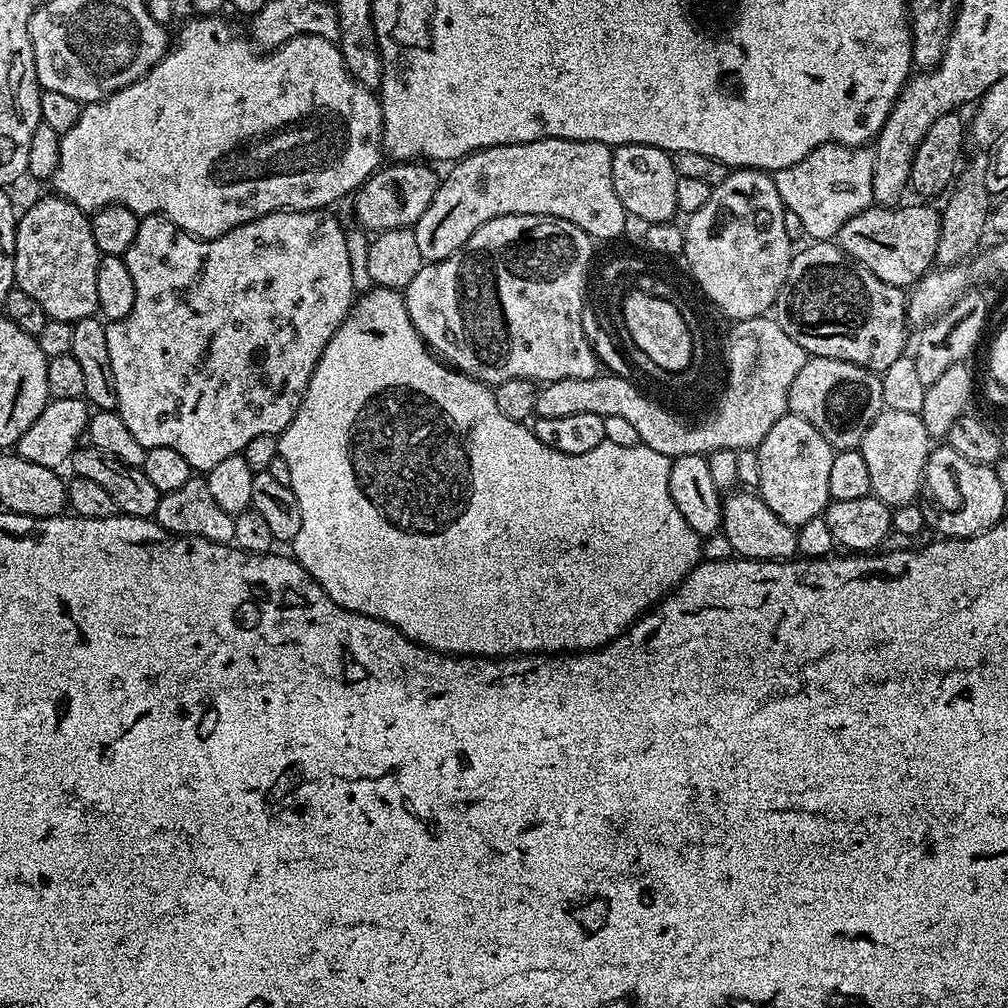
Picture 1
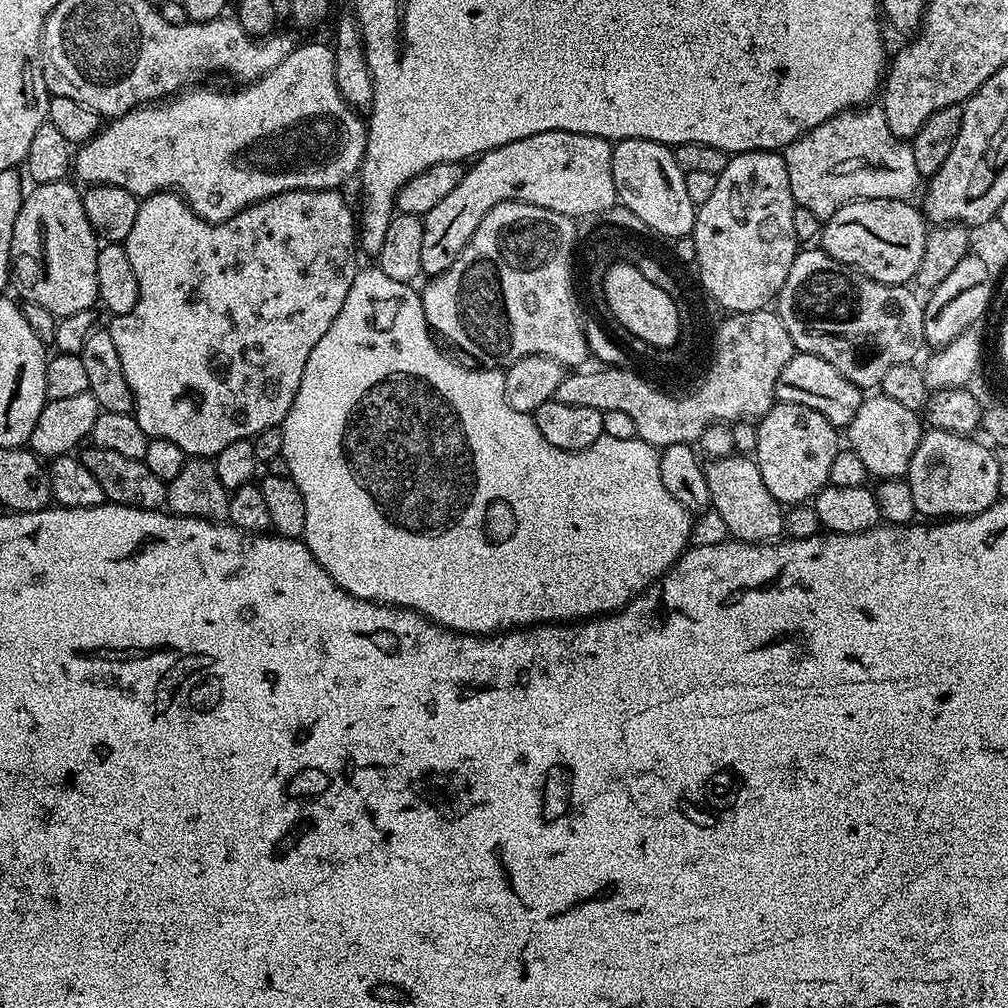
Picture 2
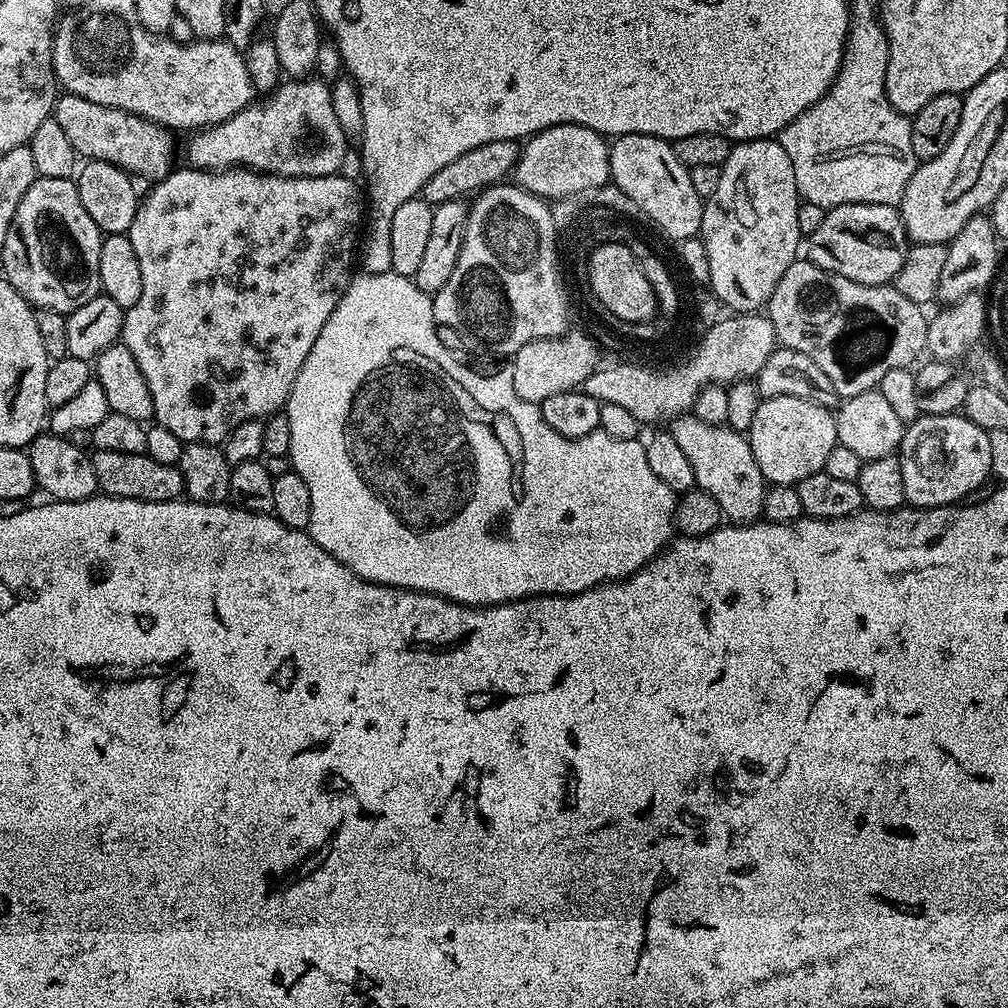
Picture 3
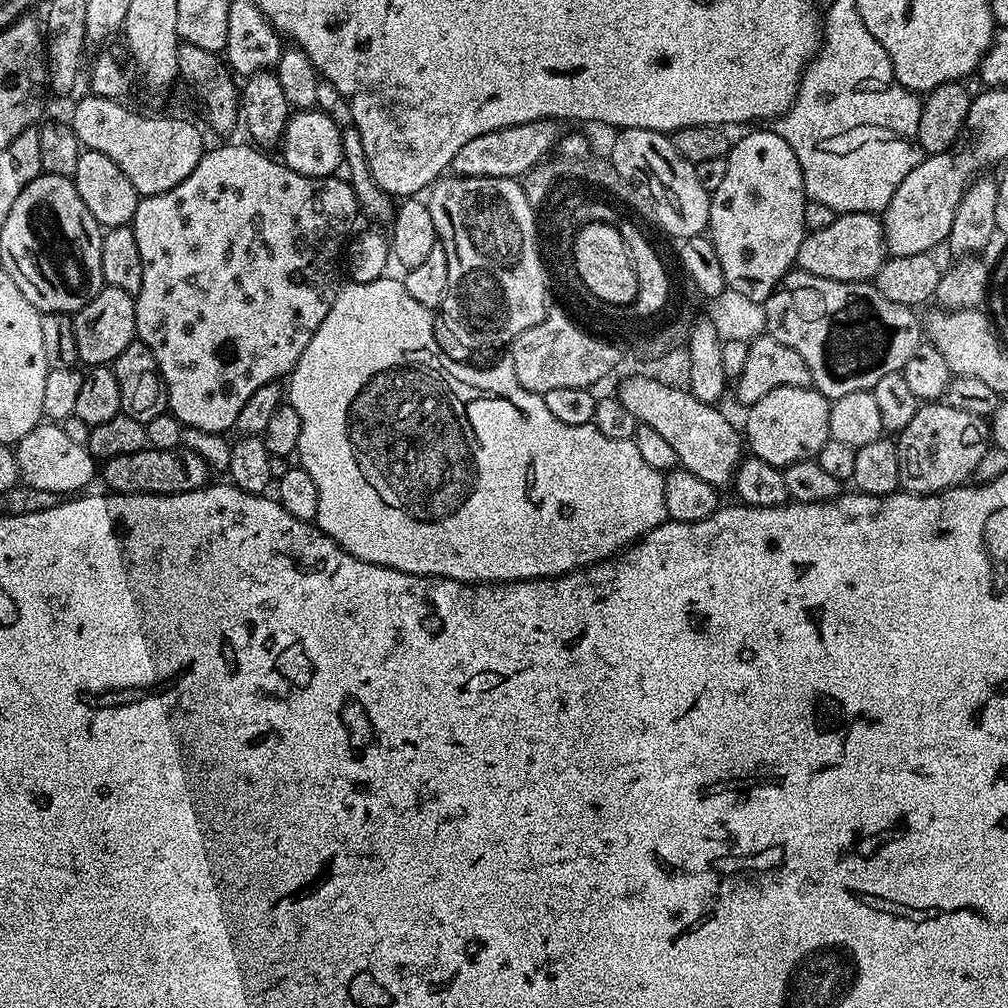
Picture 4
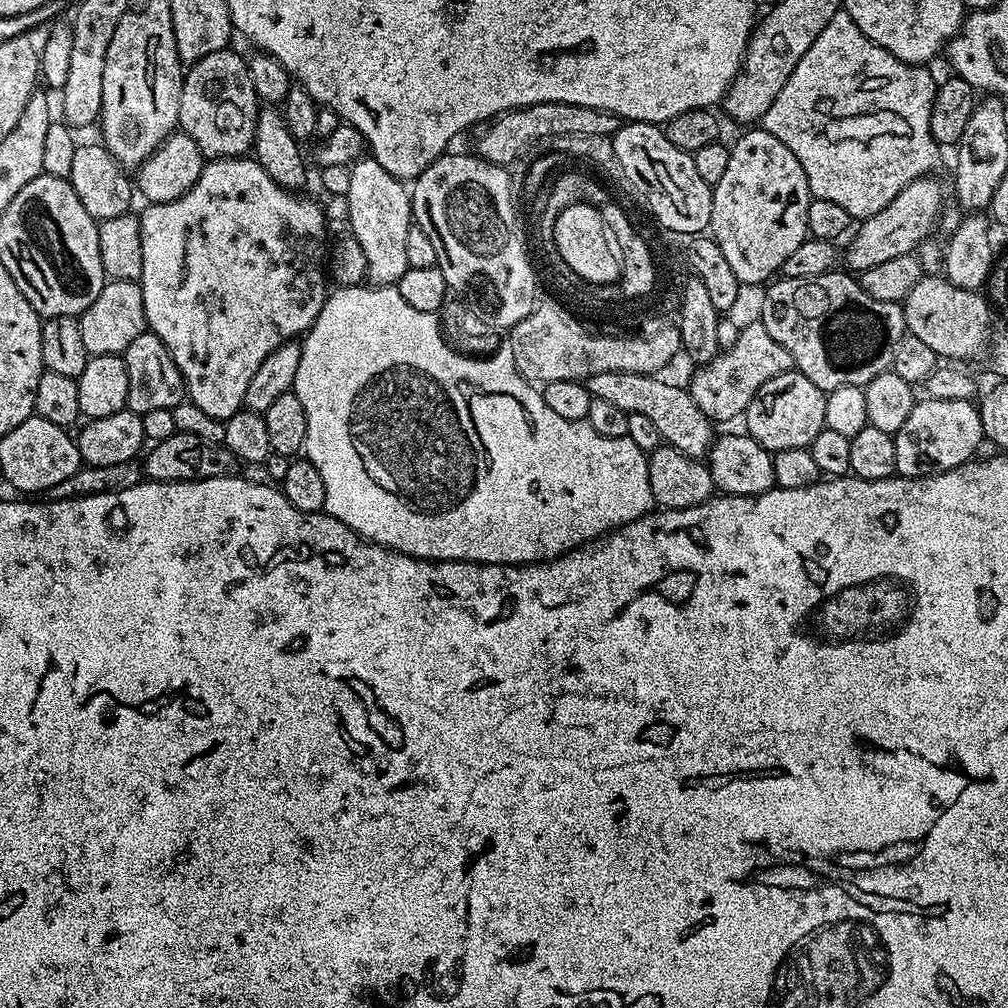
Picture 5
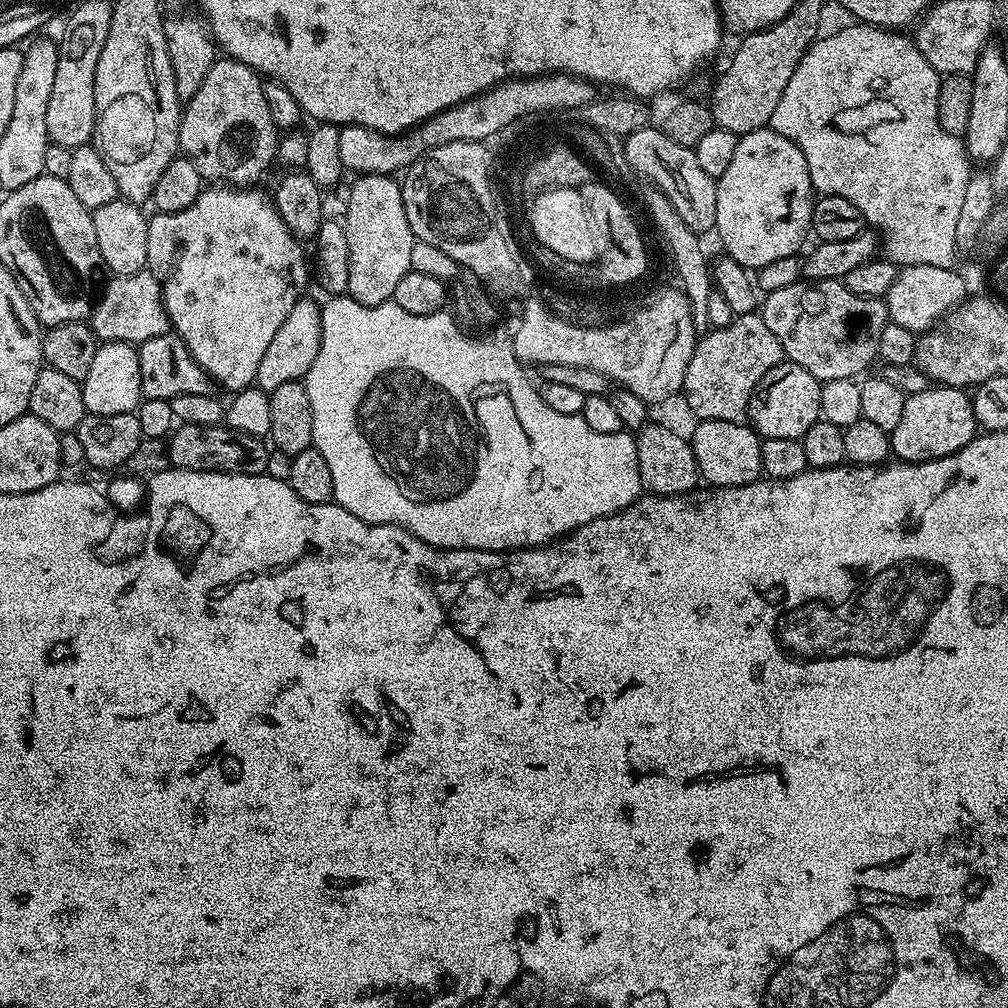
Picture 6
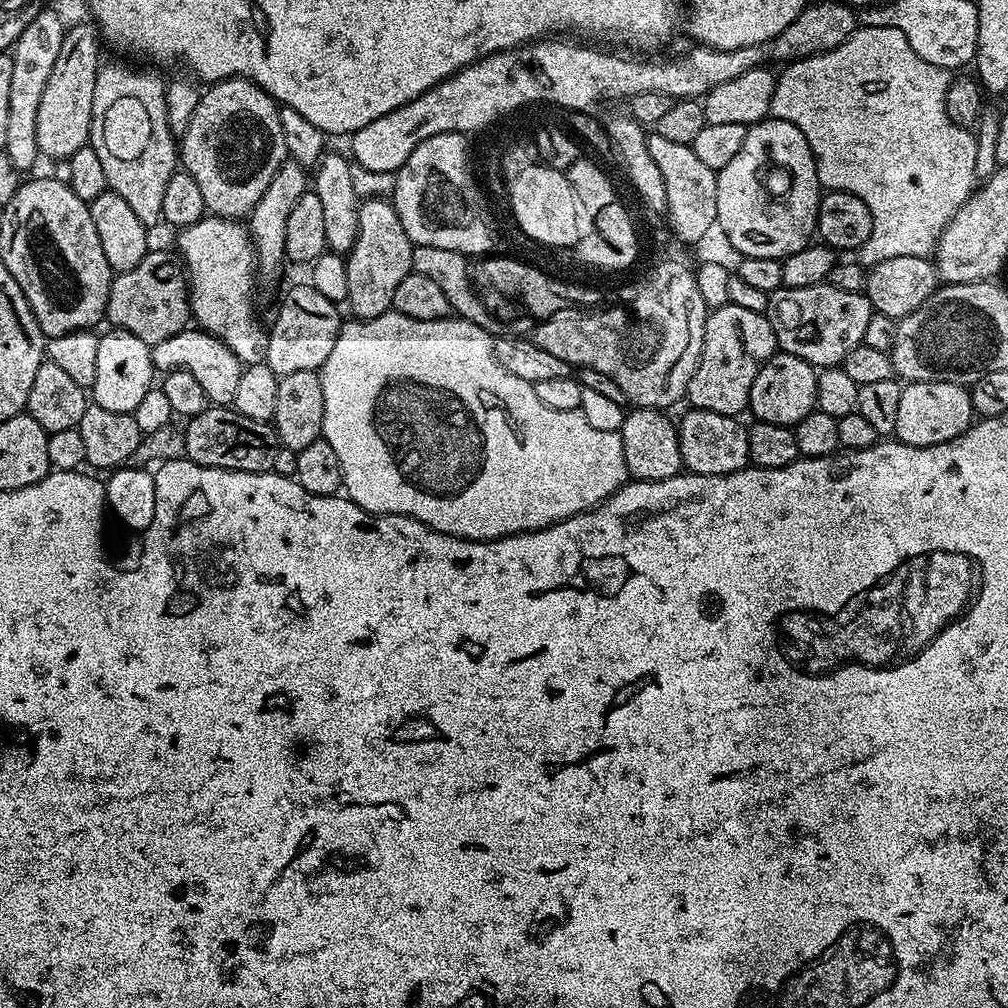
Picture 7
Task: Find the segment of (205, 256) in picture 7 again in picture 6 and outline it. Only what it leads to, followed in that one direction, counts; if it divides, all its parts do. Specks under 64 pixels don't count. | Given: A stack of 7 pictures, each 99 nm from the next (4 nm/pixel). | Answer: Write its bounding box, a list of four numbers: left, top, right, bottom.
[146,186,310,394]

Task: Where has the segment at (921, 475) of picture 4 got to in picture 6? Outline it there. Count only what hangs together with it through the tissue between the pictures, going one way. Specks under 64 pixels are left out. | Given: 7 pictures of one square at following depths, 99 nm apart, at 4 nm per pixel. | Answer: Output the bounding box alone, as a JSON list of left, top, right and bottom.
[890,386,978,464]

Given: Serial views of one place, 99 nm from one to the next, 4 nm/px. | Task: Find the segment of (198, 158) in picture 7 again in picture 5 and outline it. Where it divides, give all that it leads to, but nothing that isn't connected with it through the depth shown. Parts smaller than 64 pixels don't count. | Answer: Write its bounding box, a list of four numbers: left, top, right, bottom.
[178,47,262,160]

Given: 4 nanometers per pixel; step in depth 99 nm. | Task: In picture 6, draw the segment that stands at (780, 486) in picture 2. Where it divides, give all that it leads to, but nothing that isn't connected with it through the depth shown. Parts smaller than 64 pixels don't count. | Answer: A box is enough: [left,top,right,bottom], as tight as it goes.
[747,362,821,440]

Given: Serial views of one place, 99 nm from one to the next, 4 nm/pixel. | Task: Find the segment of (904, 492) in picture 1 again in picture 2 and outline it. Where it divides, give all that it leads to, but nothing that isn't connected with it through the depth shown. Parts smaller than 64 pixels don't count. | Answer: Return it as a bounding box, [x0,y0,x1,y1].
[846,394,922,480]

